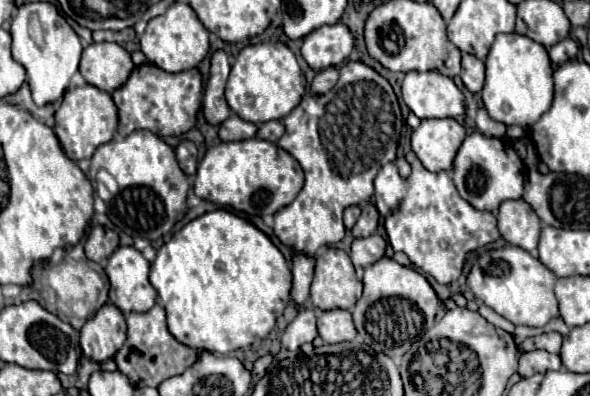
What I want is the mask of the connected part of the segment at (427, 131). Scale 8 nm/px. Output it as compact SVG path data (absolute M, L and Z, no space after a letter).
M423 119L411 135L411 145L427 171L447 171L465 139L465 129L455 119Z

